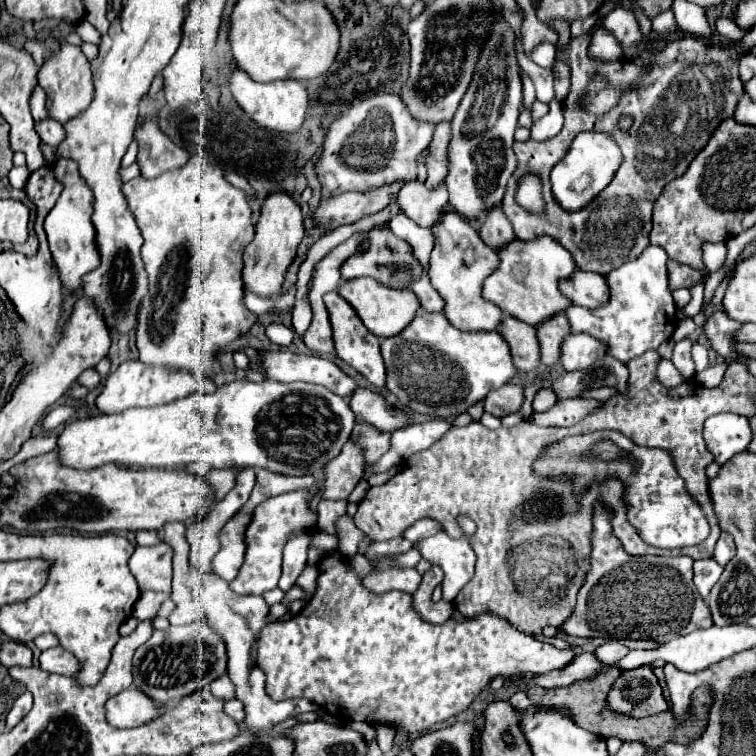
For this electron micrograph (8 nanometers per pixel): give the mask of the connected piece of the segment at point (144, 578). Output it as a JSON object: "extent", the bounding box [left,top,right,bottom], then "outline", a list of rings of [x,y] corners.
{"extent":[129,542,173,593],"outline":[[[163,542],[153,547],[137,547],[129,559],[129,569],[141,592],[171,593],[173,549]]]}

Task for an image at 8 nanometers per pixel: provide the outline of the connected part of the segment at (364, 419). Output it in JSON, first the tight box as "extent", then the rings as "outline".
{"extent":[349,387,411,431],"outline":[[[357,387],[351,397],[349,405],[357,417],[357,423],[371,423],[381,431],[399,431],[411,425],[411,417],[405,409],[387,403],[387,399],[367,387]]]}

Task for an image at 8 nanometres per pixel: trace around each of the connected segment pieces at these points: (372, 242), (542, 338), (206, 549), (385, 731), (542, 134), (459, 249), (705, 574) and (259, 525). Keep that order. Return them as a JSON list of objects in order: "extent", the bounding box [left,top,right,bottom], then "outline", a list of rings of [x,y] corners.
[{"extent":[341,227,421,289],"outline":[[[373,227],[365,233],[367,249],[355,251],[343,265],[341,265],[341,279],[355,279],[355,277],[373,277],[379,283],[393,287],[393,289],[409,289],[409,285],[415,281],[415,277],[421,273],[419,263],[411,255],[411,247],[407,241],[399,239],[389,227]]]},{"extent":[537,311,569,367],"outline":[[[563,311],[559,315],[553,315],[547,319],[547,323],[541,323],[537,327],[537,339],[541,347],[541,363],[547,367],[553,367],[559,363],[559,347],[563,337],[569,333],[569,323]]]},{"extent":[187,469,255,571],"outline":[[[243,469],[237,475],[235,487],[225,495],[225,499],[217,503],[215,509],[207,517],[193,521],[187,527],[187,541],[190,546],[189,563],[193,567],[211,571],[209,567],[211,557],[216,555],[220,547],[217,533],[220,533],[221,527],[243,507],[243,503],[247,503],[253,487],[255,487],[255,471]]]},{"extent":[376,725,395,752],"outline":[[[381,725],[376,728],[378,746],[382,752],[388,752],[394,744],[395,731],[388,726]]]},{"extent":[531,101,563,141],"outline":[[[551,101],[549,103],[549,113],[533,123],[533,127],[531,127],[531,139],[535,139],[535,141],[549,139],[549,137],[557,135],[561,131],[561,127],[563,127],[563,109],[561,109],[561,103]]]},{"extent":[429,211,503,331],"outline":[[[441,211],[439,221],[429,227],[433,235],[433,251],[429,257],[429,279],[445,301],[443,315],[461,331],[493,331],[501,323],[503,311],[481,297],[481,283],[497,267],[499,259],[483,243],[475,227],[455,211]]]},{"extent":[693,559,723,599],"outline":[[[699,559],[693,563],[693,571],[695,571],[693,583],[695,583],[699,595],[705,599],[709,595],[711,587],[715,585],[715,581],[721,577],[723,567],[715,559]]]},{"extent":[229,489,317,595],"outline":[[[303,489],[303,491],[271,497],[261,505],[257,505],[257,509],[253,511],[253,521],[249,523],[245,533],[245,543],[247,543],[245,563],[239,575],[229,583],[231,591],[235,591],[237,595],[261,595],[267,589],[273,589],[277,585],[285,543],[297,531],[309,531],[311,527],[317,527],[317,513],[311,511],[307,497],[309,497],[309,491]]]}]

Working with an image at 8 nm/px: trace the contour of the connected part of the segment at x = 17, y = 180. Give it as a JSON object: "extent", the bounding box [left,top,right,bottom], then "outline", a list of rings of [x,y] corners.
{"extent":[9,167,29,189],"outline":[[[13,167],[11,173],[9,173],[9,181],[11,181],[11,185],[13,185],[15,189],[23,189],[27,177],[29,177],[27,167]]]}

